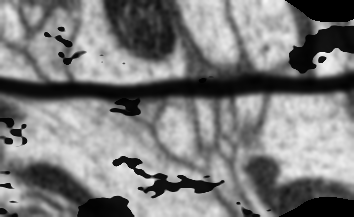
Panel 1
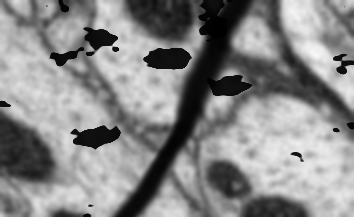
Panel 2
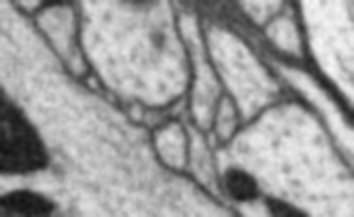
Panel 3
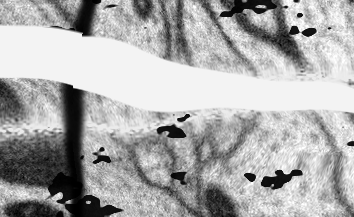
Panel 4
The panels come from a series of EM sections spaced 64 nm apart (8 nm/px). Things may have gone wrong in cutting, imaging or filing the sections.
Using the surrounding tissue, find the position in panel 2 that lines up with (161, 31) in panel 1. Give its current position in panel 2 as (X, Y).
(180, 15)

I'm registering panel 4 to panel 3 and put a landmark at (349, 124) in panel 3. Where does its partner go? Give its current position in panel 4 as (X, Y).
(353, 124)

